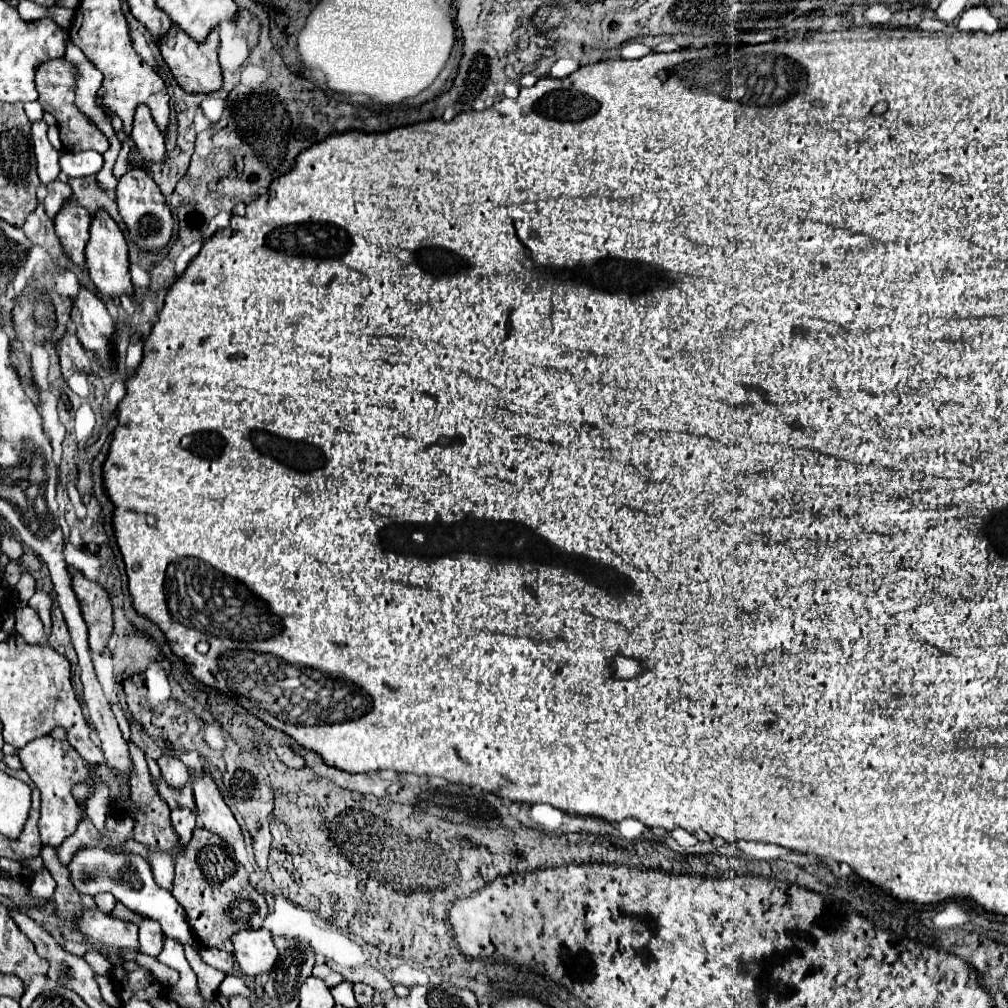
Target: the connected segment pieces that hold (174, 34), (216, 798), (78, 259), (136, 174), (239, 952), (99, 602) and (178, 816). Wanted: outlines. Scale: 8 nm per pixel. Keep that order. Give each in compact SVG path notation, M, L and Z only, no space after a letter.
M177 25L171 27L171 31L159 41L161 55L165 63L169 65L173 79L179 83L179 87L187 93L213 93L223 87L223 77L221 77L221 67L217 61L217 49L219 49L219 33L211 31L205 43L195 43L187 33L177 31Z
M203 769L201 775L191 775L191 783L197 815L203 819L203 825L213 833L221 835L227 843L243 839L239 823L235 821L231 809L225 805L211 773Z
M71 201L55 217L55 231L61 241L63 253L79 267L85 269L85 245L89 239L91 215Z
M131 167L117 185L117 207L119 207L119 215L123 219L123 223L127 225L129 231L129 239L141 249L141 251L161 251L173 233L173 217L171 211L165 203L165 197L161 195L159 187L155 185L155 181L151 179L151 175L147 175L145 167Z
M267 929L239 931L231 937L231 943L235 947L235 963L245 975L261 975L271 971L271 965L277 959L277 947L273 945Z
M71 569L71 575L73 575L73 589L81 603L85 623L89 627L89 647L95 653L105 653L107 641L113 633L111 599L99 583L89 581L75 569Z
M179 807L179 809L173 809L171 811L171 821L173 821L173 827L179 835L179 845L187 845L187 841L191 839L191 833L195 829L195 811L187 809L187 807Z

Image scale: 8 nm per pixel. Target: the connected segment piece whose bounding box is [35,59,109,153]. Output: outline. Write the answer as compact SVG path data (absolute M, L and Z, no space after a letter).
M53 59L53 61L43 63L37 69L37 79L35 79L37 93L39 93L39 103L43 105L43 111L51 113L57 119L59 133L61 133L61 143L63 143L65 151L93 149L97 153L105 153L109 149L107 137L95 125L91 125L89 119L73 103L75 101L75 77L77 77L75 67L65 59Z

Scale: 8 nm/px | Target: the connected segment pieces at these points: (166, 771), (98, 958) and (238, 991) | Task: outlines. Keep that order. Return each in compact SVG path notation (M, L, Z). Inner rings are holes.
M161 755L157 759L157 763L159 763L163 779L171 787L183 787L189 781L189 771L187 771L187 767L177 757L173 757L173 755Z
M85 953L83 959L93 967L97 975L111 975L111 963L99 953Z
M225 977L225 981L221 983L219 991L221 991L225 997L231 997L231 995L245 995L245 997L251 999L251 1003L257 1001L255 993L249 991L249 989L245 987L245 983L243 983L239 977Z

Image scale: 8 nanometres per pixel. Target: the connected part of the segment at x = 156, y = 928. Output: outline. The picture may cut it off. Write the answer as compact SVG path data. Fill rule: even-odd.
M121 903L115 905L113 909L113 915L115 917L127 917L129 921L133 921L137 927L139 927L139 951L145 953L145 955L151 955L151 957L157 957L163 949L163 941L165 941L165 935L161 931L161 925L157 921L151 921L151 919L143 919L143 917L137 917L135 913L131 913L127 907L123 907Z

